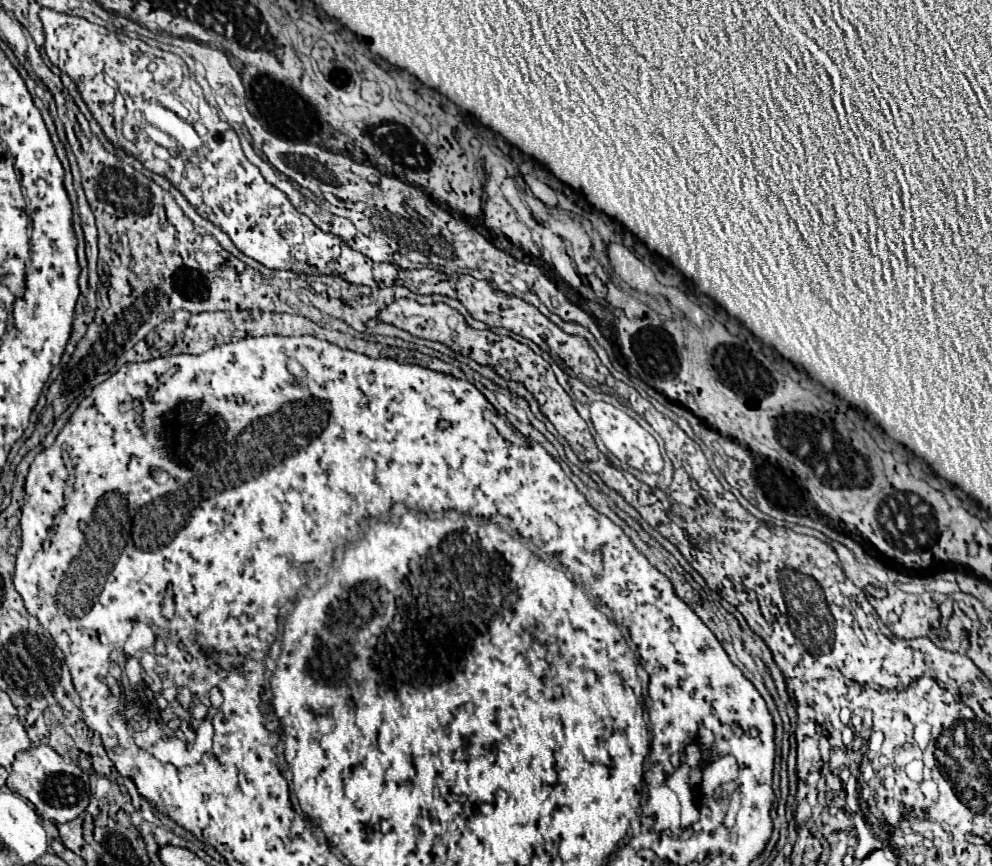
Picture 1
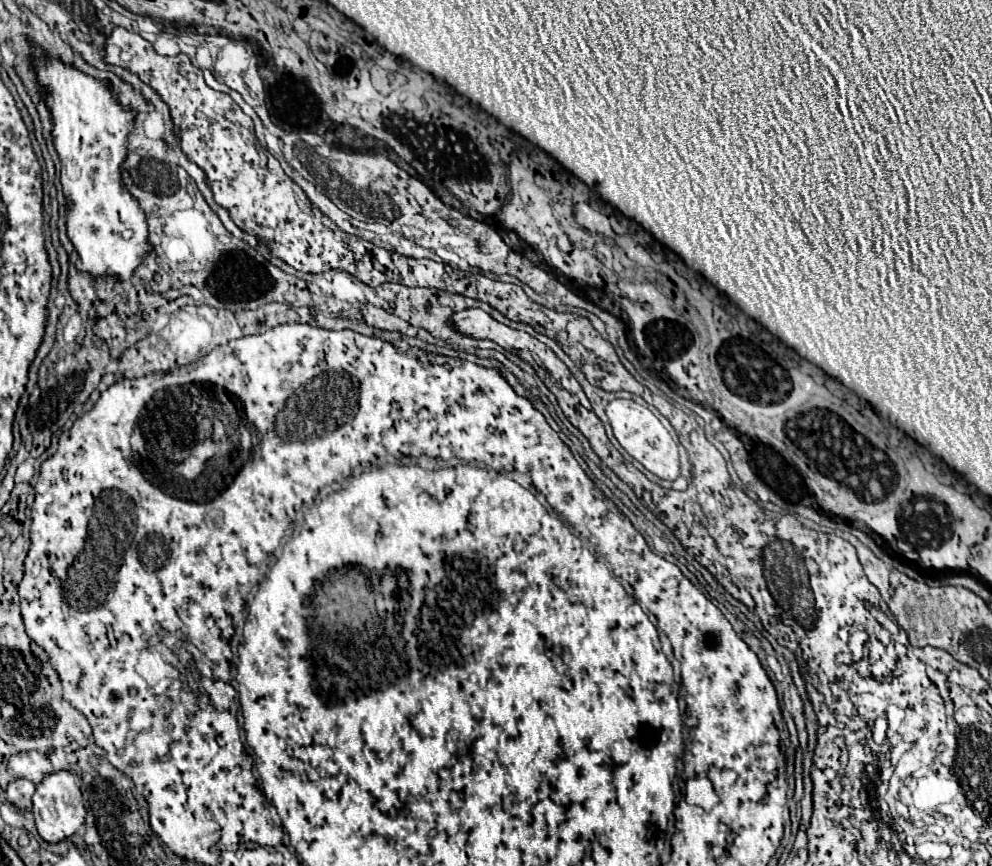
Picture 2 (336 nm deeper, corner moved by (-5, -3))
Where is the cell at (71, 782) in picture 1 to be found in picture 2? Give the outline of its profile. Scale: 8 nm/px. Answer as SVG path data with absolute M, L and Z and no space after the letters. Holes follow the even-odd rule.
M55 771L37 785L35 795L33 795L33 817L35 817L39 835L49 843L57 843L57 841L73 835L83 825L85 803L83 803L83 795L81 795L81 789L79 789L73 773Z

